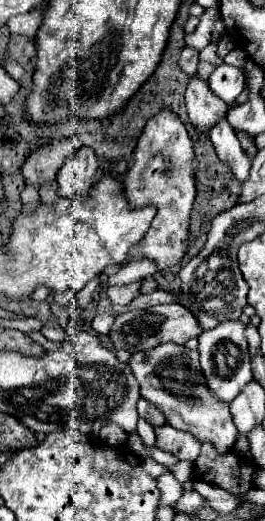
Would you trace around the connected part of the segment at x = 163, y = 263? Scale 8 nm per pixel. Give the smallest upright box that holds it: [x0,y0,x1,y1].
[124,109,196,271]

